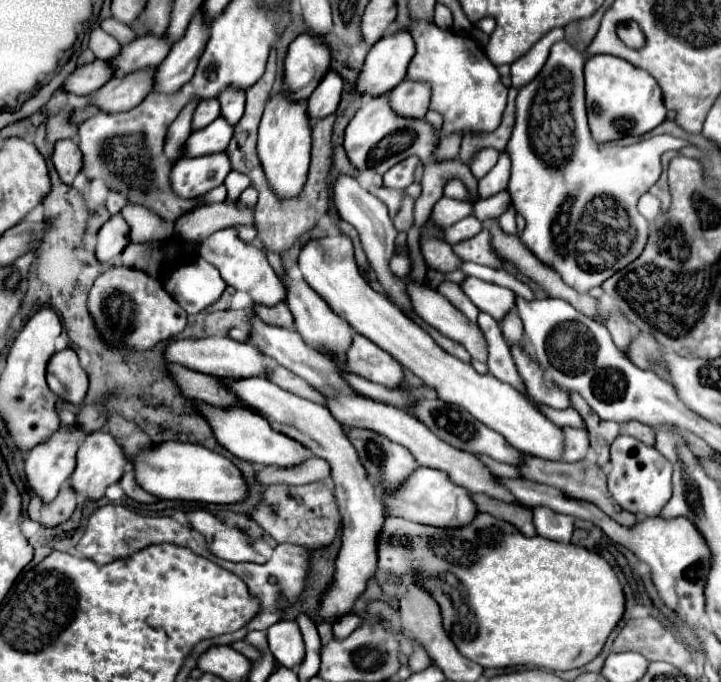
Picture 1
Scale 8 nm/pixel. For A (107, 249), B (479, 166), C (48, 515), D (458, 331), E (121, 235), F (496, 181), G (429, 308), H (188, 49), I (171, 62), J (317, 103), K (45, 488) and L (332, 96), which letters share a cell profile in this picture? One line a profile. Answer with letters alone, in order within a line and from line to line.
A E
B
C
D G
F
H I
J L
K

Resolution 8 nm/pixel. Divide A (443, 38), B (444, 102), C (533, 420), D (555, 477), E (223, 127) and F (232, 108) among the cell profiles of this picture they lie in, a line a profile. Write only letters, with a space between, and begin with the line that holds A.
A B
C
D
E
F

